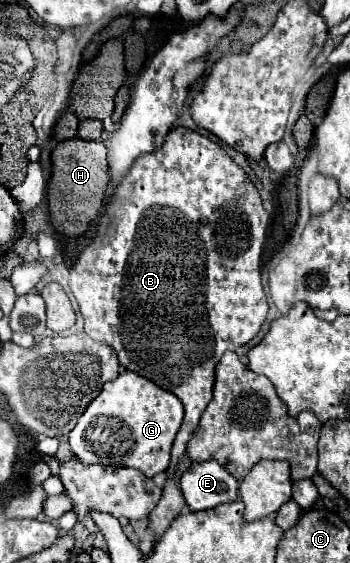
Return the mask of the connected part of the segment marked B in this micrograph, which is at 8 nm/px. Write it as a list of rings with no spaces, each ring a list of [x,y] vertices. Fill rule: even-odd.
[[[174,127],[164,145],[158,151],[140,155],[124,179],[114,187],[114,195],[108,199],[104,213],[100,215],[96,237],[82,251],[70,271],[70,289],[80,305],[86,335],[94,341],[108,343],[116,351],[122,367],[148,377],[184,403],[186,415],[174,439],[172,459],[166,471],[168,481],[162,489],[162,499],[152,515],[148,515],[152,545],[158,543],[184,507],[184,497],[176,487],[174,475],[178,459],[186,453],[188,439],[194,435],[198,421],[212,399],[220,357],[224,351],[238,351],[244,347],[258,335],[260,323],[266,321],[268,301],[260,279],[260,255],[268,221],[270,217],[262,207],[256,185],[246,179],[246,173],[234,163],[234,159],[210,137],[188,127]]]

